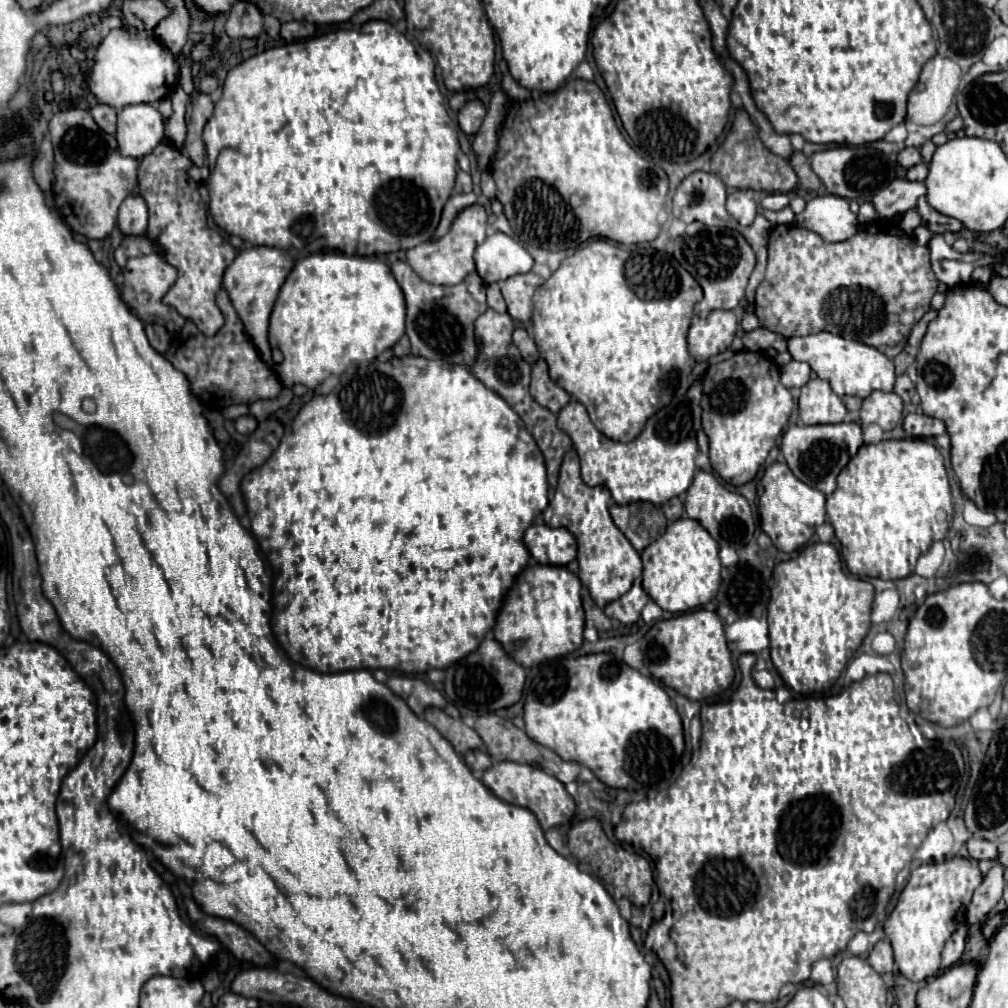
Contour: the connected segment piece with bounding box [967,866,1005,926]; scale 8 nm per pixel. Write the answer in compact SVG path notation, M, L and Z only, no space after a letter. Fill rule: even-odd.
M995 866L989 876L985 876L983 884L975 890L969 906L967 906L967 924L979 926L985 922L987 914L999 904L1003 896L1003 868Z

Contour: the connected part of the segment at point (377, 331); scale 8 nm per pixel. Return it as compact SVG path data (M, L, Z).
M319 252L319 254L311 254L305 258L299 258L293 266L293 270L289 272L285 284L279 290L277 302L273 306L271 312L271 320L269 320L269 344L279 348L285 356L283 364L279 364L279 380L291 388L293 384L303 384L307 388L315 388L317 384L321 384L329 374L343 374L347 366L355 364L355 362L363 362L363 360L373 360L375 356L379 356L383 350L393 348L393 344L403 336L405 332L405 300L403 300L403 292L399 288L399 284L395 282L389 266L381 260L375 258L363 258L363 256L345 256L341 252Z

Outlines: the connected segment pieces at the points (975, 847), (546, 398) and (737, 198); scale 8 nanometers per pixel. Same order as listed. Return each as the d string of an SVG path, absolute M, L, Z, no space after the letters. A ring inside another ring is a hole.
M971 838L967 842L969 854L975 860L995 860L997 858L997 844L989 842L989 840L979 840L979 838Z
M539 358L533 366L533 374L531 374L531 396L545 408L549 408L553 414L557 414L567 402L569 402L569 394L557 386L549 374L547 374L547 362L543 358Z
M735 190L727 196L727 212L741 224L749 226L753 224L757 216L757 202L751 192L747 190Z

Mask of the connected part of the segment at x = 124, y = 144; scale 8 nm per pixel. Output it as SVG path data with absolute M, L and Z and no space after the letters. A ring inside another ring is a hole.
M151 104L125 106L117 114L119 152L131 158L147 156L163 138L163 116Z

